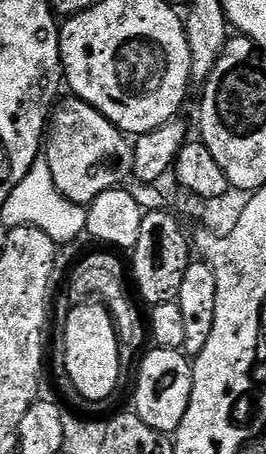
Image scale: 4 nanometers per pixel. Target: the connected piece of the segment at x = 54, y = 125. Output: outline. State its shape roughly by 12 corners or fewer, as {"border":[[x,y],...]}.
{"border":[[76,96],[58,101],[43,157],[88,204],[133,172],[130,139]]}

